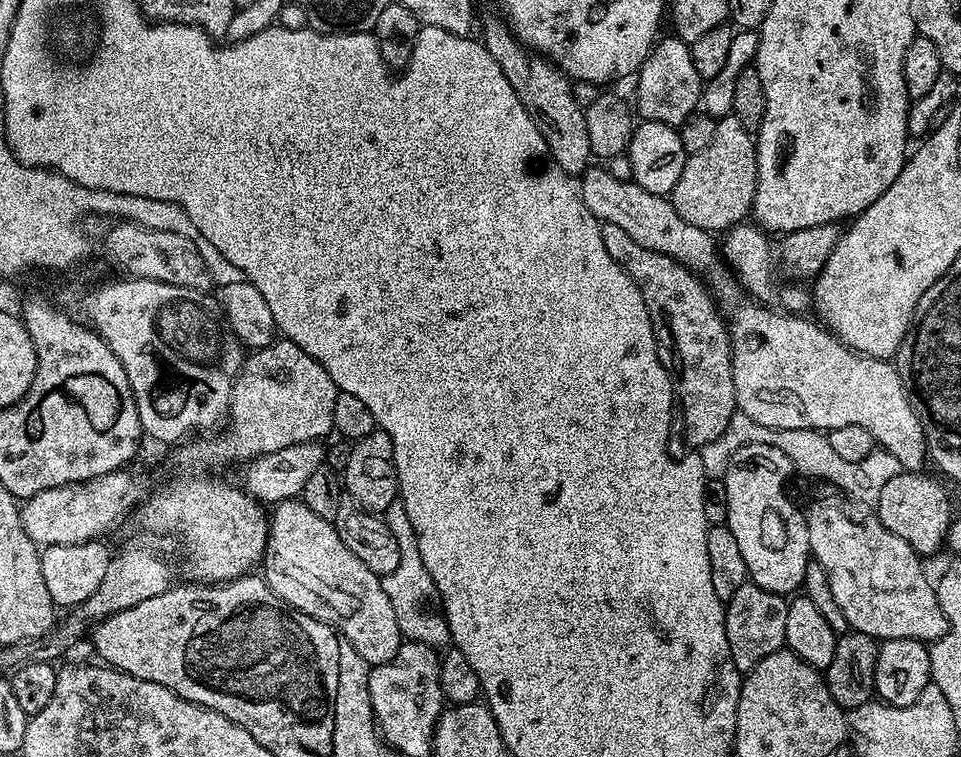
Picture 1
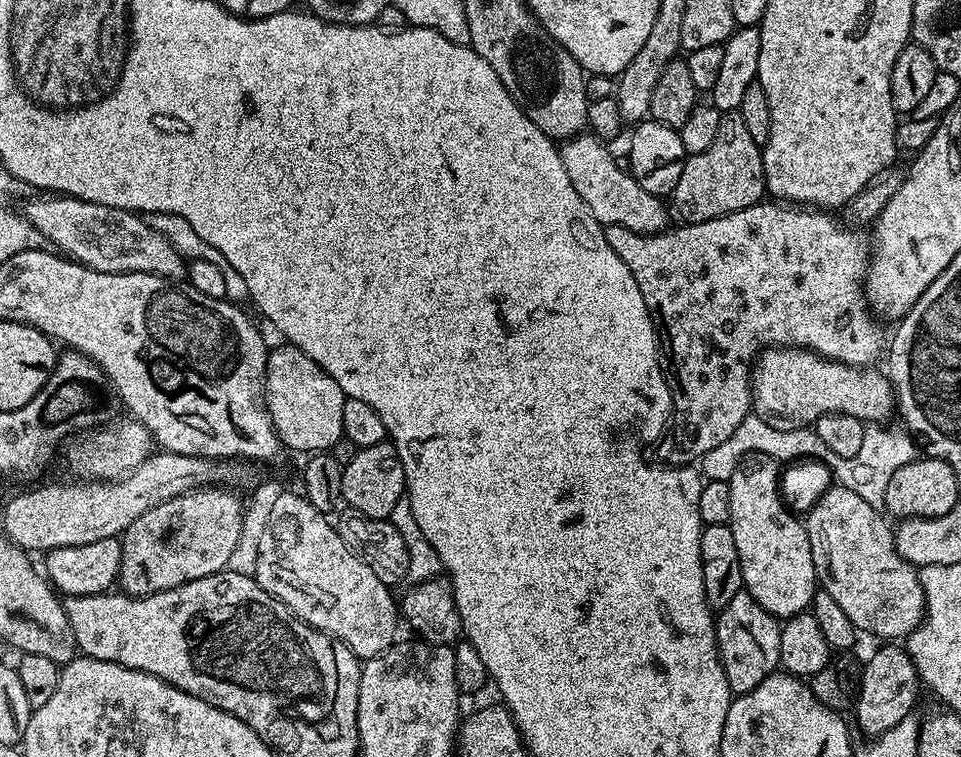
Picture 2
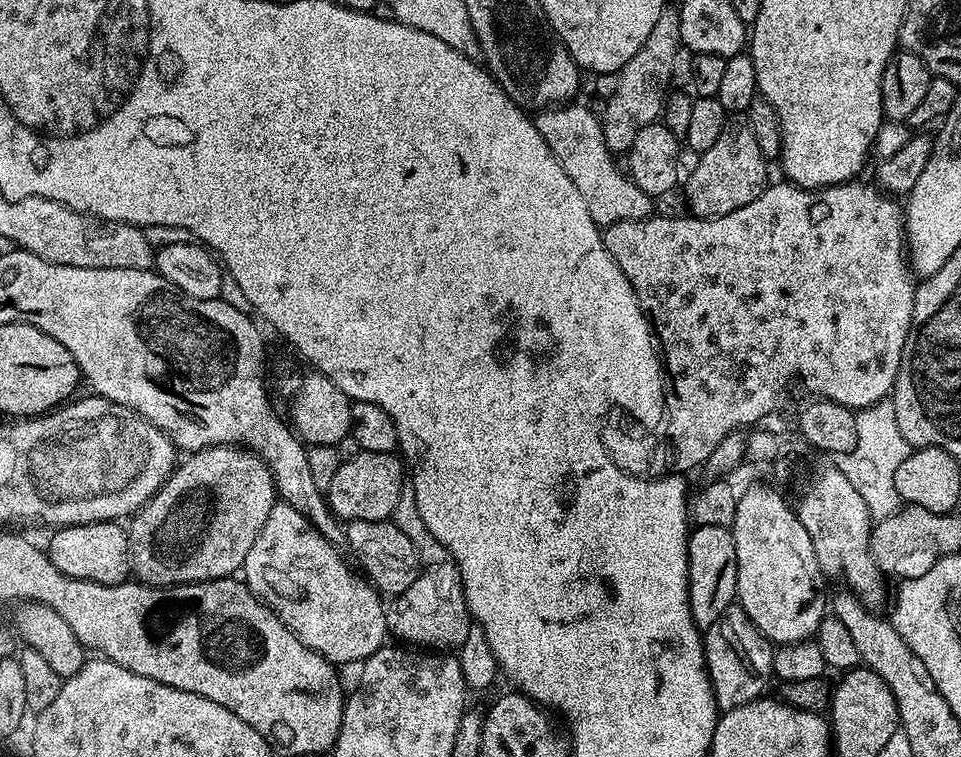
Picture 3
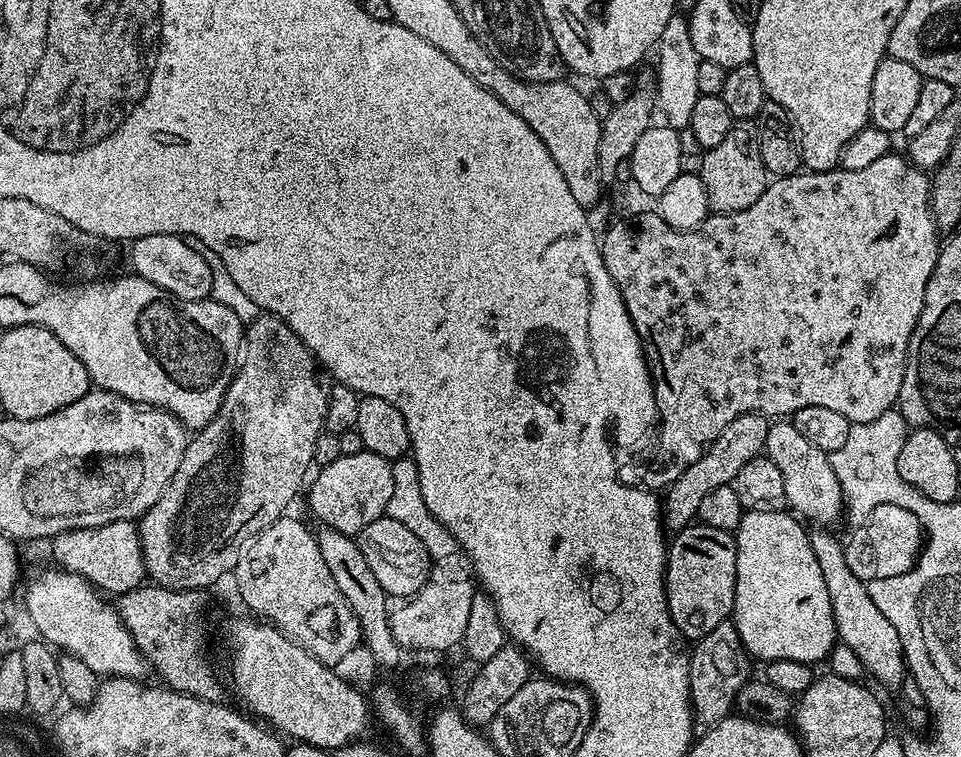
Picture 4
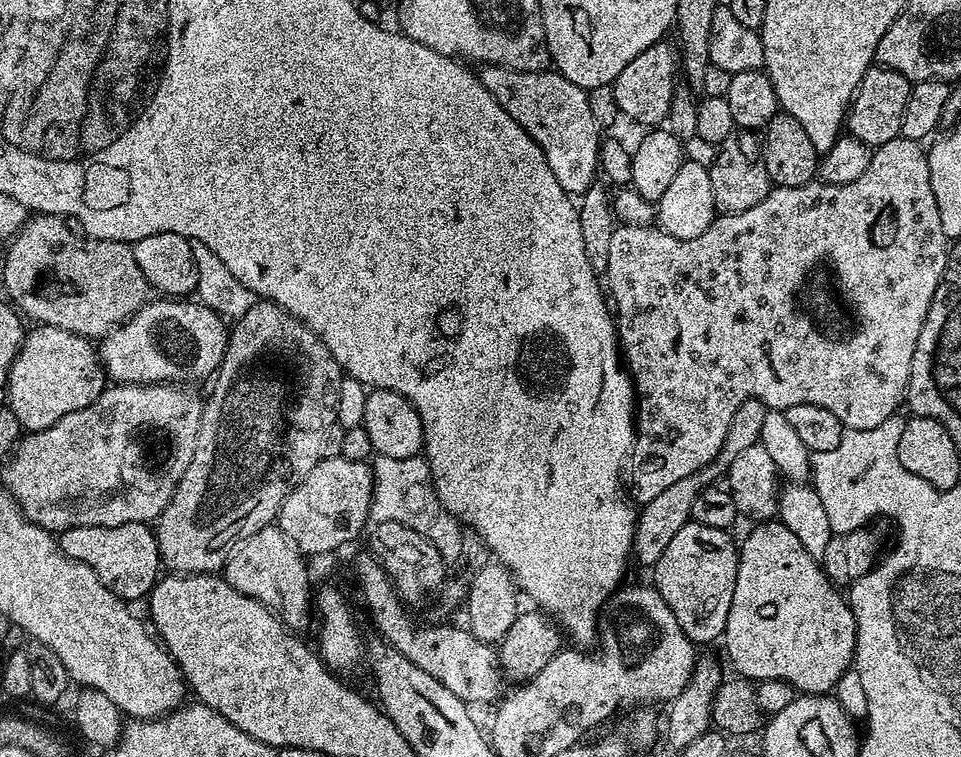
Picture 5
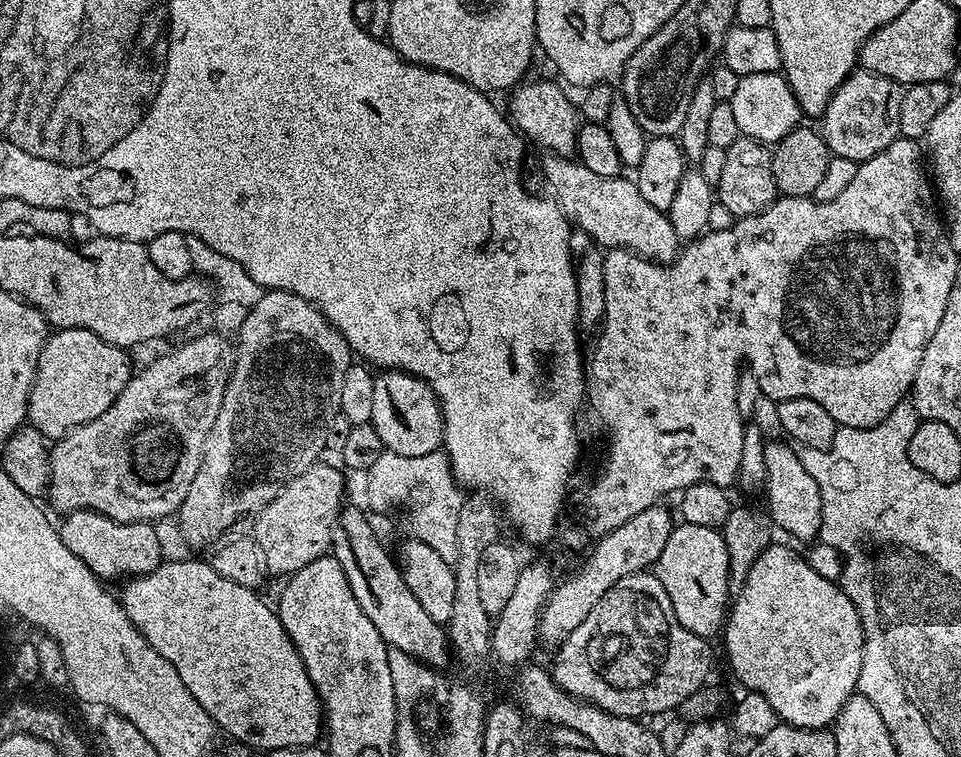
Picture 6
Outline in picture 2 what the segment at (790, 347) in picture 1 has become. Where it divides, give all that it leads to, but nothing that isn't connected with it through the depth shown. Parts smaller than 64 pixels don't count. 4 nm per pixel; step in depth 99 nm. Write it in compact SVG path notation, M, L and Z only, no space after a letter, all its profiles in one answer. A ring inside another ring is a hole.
M593 134L574 136L559 145L562 166L566 166L566 174L570 174L570 182L574 182L574 190L578 190L582 202L590 206L590 214L594 214L599 224L626 226L626 230L647 236L665 231L670 224L668 212L664 209L665 201L642 190L631 172L616 165L616 156L608 153L607 146ZM770 346L757 357L752 372L752 406L763 422L782 431L815 425L822 414L850 414L865 422L884 422L897 407L896 394L892 391L892 381L883 371L872 371L876 370L828 360L807 348Z

